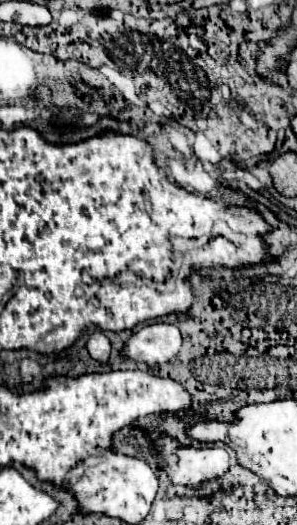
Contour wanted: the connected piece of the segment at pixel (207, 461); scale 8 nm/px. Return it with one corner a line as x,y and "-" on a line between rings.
164,437
160,443
162,469
168,471
174,485
200,487
202,481
228,471
228,453
222,447
180,447
174,439

